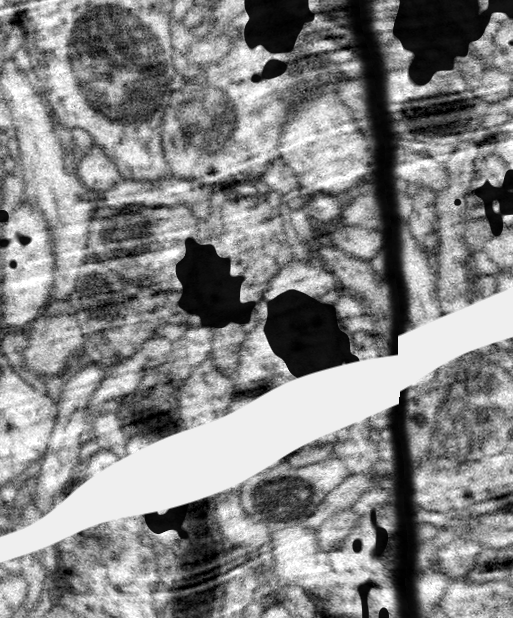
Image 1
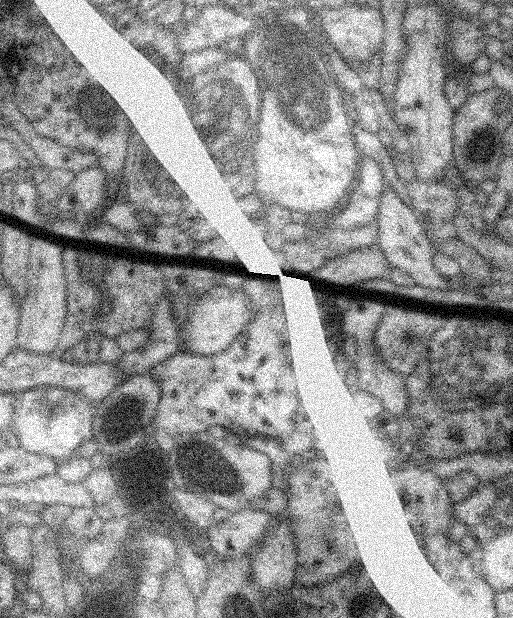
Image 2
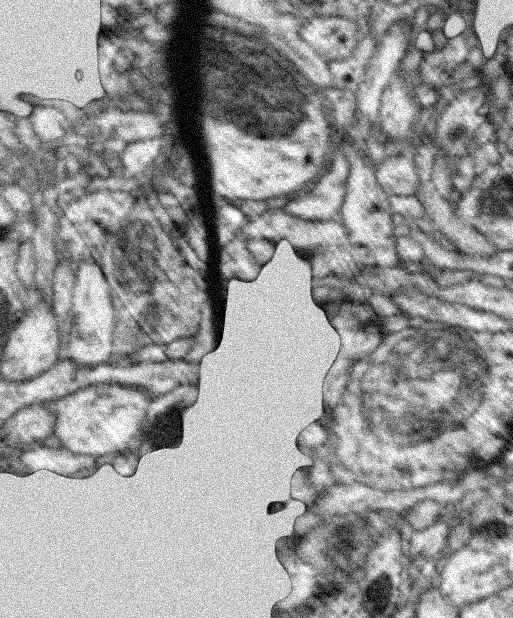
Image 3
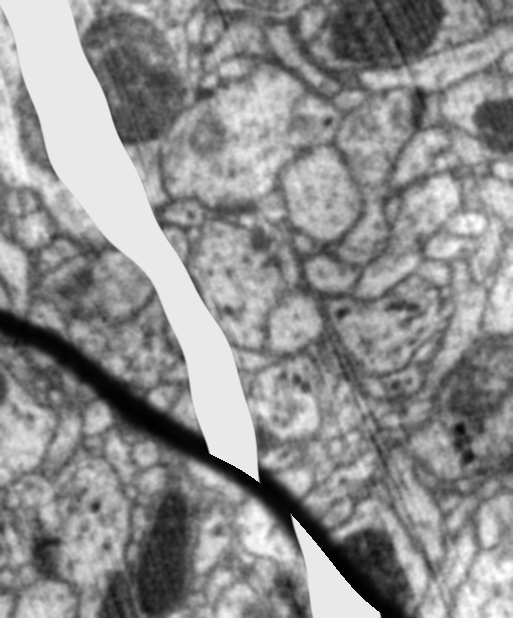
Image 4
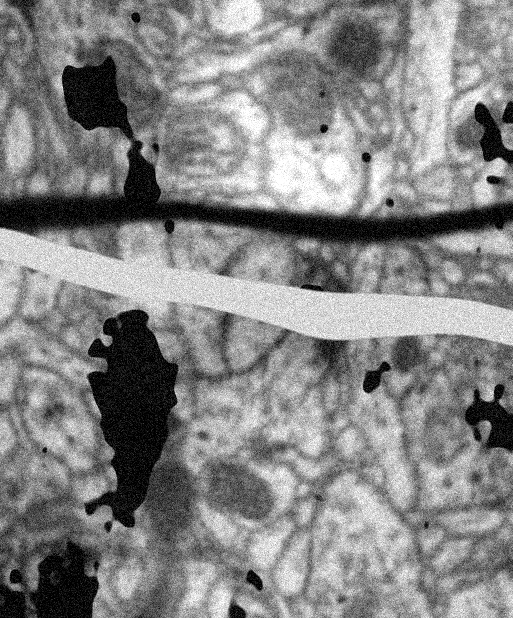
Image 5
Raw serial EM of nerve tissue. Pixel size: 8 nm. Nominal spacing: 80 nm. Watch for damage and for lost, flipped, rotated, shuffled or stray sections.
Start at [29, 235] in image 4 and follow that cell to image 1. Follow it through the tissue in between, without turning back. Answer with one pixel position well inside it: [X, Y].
[98, 171]

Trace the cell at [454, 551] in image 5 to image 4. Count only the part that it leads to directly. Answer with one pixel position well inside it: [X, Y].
[488, 522]

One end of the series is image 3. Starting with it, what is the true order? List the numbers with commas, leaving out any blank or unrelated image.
3, 2, 5, 1, 4

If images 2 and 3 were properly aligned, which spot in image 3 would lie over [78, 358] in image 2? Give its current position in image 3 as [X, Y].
[131, 361]

